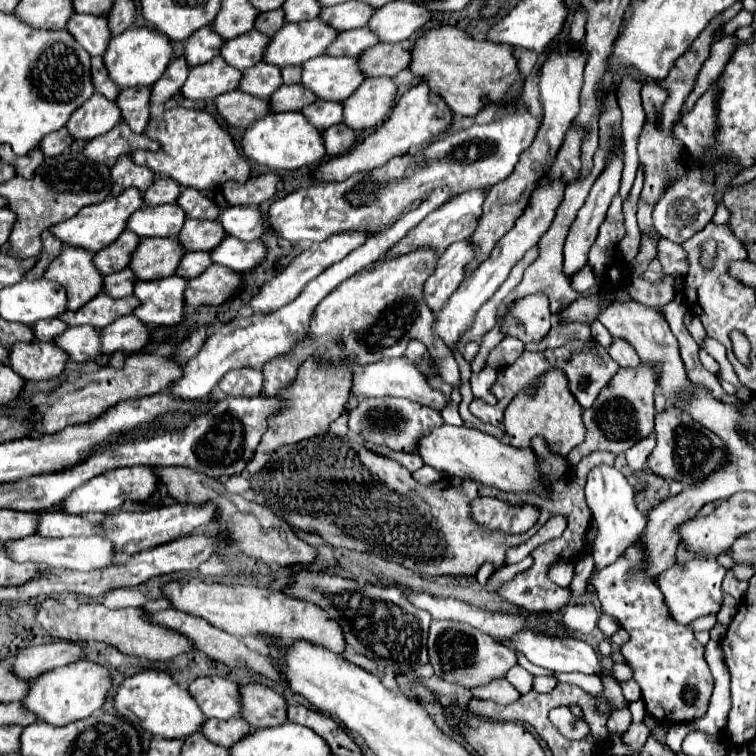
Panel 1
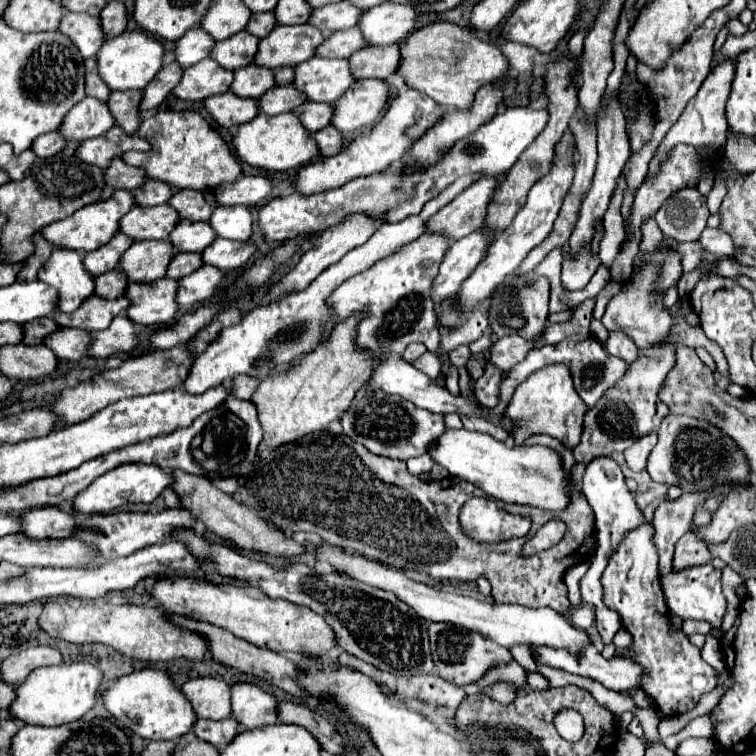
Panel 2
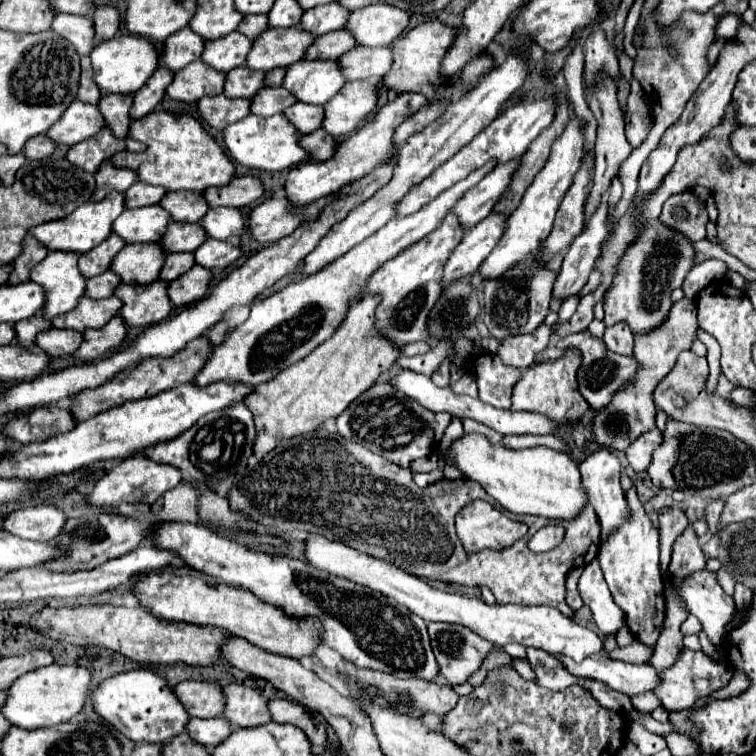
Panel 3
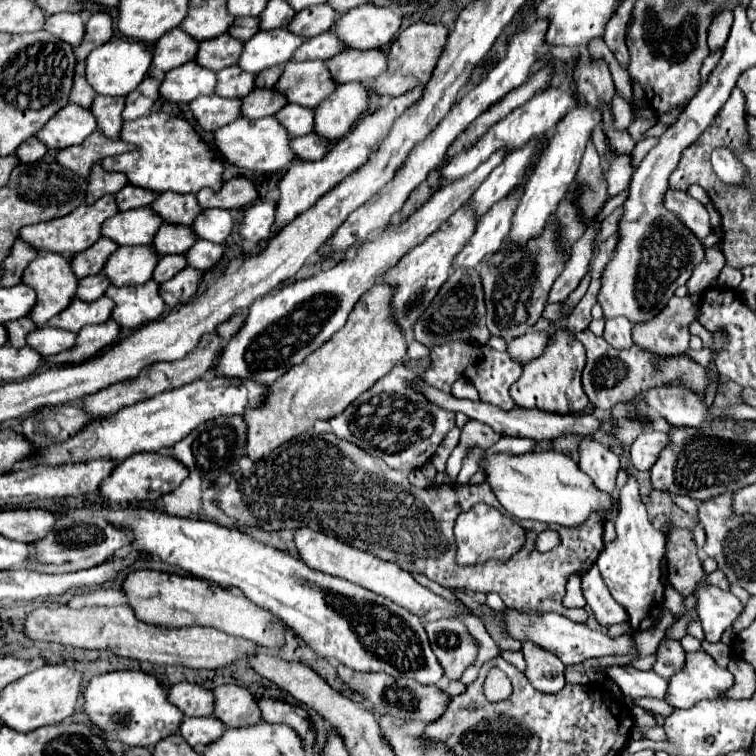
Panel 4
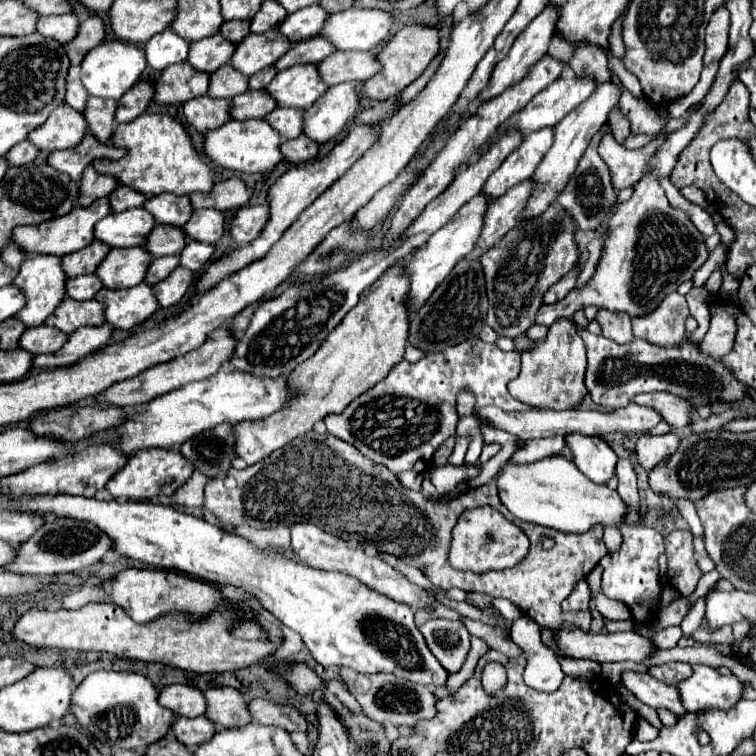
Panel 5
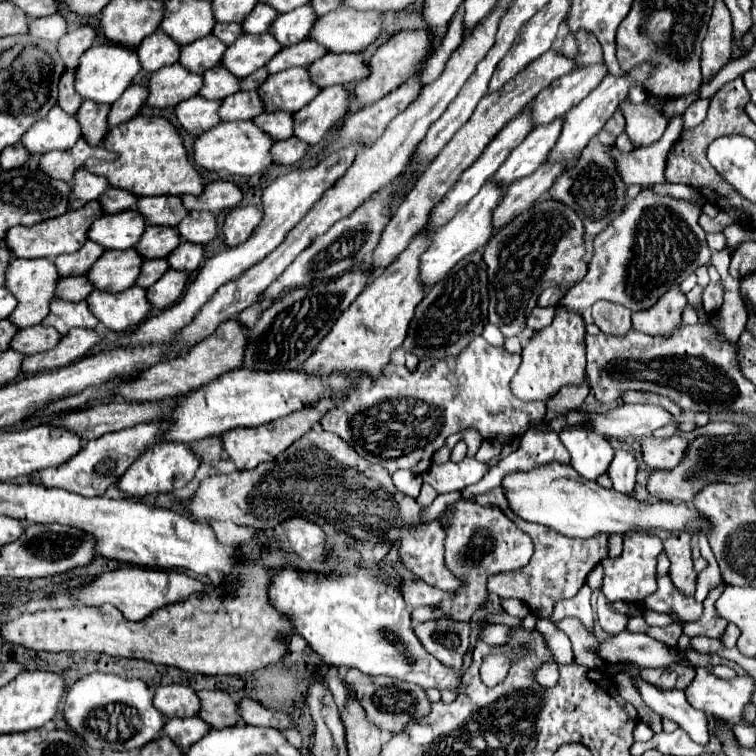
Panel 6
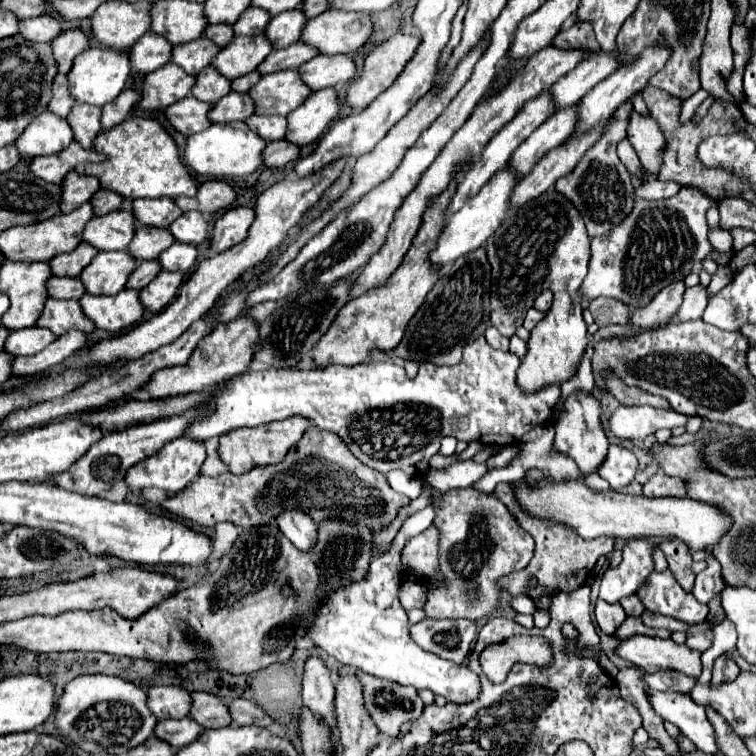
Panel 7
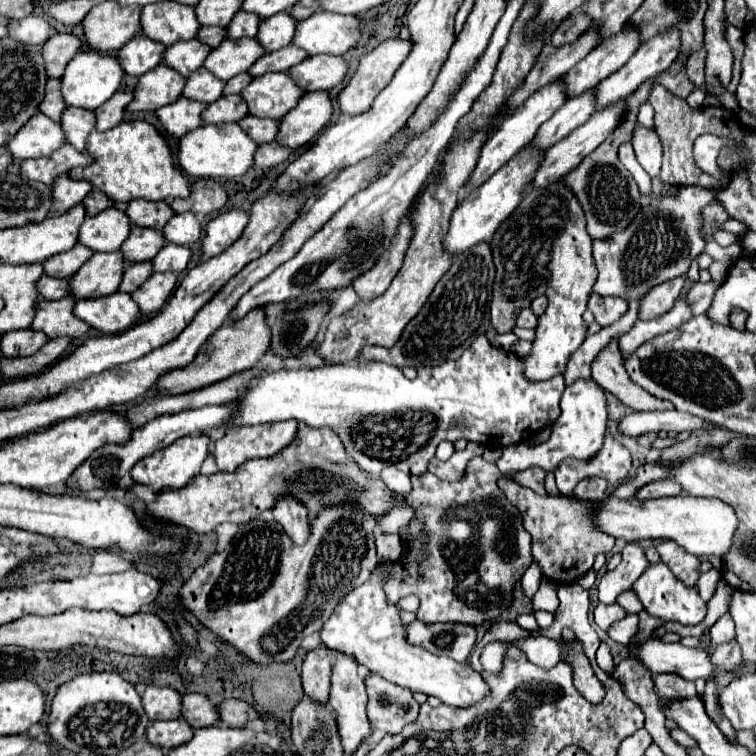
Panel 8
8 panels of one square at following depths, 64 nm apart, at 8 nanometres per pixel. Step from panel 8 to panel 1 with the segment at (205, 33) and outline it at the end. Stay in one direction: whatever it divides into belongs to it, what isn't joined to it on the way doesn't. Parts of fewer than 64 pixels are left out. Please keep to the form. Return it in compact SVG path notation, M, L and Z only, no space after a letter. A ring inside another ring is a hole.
M272 10L272 12L262 12L260 18L256 20L256 30L260 30L266 36L274 36L282 26L284 26L284 10Z

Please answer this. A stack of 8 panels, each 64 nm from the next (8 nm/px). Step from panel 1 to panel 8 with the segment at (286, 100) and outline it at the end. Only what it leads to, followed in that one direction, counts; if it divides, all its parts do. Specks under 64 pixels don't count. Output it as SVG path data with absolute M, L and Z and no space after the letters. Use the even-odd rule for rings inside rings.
M238 94L236 96L222 96L222 98L218 98L202 114L206 124L240 122L244 116L248 116L248 104Z

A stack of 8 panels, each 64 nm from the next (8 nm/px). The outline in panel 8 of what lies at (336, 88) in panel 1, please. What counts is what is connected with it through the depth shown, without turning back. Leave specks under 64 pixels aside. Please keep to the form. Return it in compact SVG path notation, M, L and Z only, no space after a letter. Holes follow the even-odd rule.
M268 72L250 82L248 88L242 90L242 98L248 102L250 114L258 118L284 118L304 96L304 90L288 76L288 72Z

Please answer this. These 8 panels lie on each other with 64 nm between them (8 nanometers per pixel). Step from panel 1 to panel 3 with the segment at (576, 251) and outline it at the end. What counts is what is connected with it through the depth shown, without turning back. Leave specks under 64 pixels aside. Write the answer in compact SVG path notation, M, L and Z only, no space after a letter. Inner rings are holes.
M608 76L608 78L600 78L598 82L598 92L596 92L596 98L588 98L588 106L594 114L594 118L598 120L598 136L596 136L596 168L594 168L594 186L588 194L588 200L586 200L586 206L584 206L584 224L588 222L588 218L596 212L596 208L600 206L600 200L602 200L602 194L608 192L612 180L616 178L618 170L620 170L620 164L630 156L632 152L632 146L630 142L626 140L626 134L624 134L624 114L622 114L622 108L618 104L618 96L616 96L616 82Z

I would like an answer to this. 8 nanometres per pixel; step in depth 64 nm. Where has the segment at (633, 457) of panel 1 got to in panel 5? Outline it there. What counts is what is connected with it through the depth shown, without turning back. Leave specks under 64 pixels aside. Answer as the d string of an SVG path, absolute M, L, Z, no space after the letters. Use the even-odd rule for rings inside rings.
M642 434L636 442L636 462L646 468L652 470L658 462L662 462L664 458L668 458L668 454L676 452L676 446L680 442L678 434L662 434L662 436L652 436L652 434Z

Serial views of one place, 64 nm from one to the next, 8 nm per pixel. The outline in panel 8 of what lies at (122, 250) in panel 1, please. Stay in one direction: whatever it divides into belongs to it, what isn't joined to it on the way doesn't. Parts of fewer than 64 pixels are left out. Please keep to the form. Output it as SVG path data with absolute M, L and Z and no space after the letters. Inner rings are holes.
M76 244L72 250L62 252L62 254L56 254L56 256L52 256L52 258L48 258L48 260L44 262L44 272L46 272L48 276L68 278L68 280L70 280L70 278L80 270L80 266L94 254L92 250L90 250L90 254L88 254L88 250L90 250L90 248L86 248L84 244Z

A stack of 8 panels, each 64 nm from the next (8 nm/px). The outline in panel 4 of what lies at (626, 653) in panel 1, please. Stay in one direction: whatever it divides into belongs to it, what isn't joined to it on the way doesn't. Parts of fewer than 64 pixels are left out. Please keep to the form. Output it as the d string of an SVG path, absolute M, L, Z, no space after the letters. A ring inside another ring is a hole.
M630 476L626 486L620 490L620 512L614 524L616 540L604 544L604 550L598 556L596 564L600 568L604 582L610 588L612 598L628 612L630 626L642 632L654 628L662 614L664 584L660 580L660 562L664 554L664 534L650 524L634 476ZM688 652L684 668L668 680L666 702L672 708L688 708L700 700L720 698L734 684L730 670L720 668L706 652Z

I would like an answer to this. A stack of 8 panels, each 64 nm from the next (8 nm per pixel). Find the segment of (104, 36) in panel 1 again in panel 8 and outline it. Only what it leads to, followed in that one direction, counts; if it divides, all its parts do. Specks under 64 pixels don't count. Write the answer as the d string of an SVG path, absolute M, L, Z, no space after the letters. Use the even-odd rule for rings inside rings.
M28 16L10 22L10 36L20 40L20 42L30 42L30 44L44 44L52 34L52 26L44 16Z

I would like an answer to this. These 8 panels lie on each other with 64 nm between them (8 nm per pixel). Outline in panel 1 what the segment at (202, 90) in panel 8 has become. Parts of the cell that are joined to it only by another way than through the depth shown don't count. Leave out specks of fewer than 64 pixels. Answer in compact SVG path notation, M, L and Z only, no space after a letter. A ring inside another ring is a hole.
M260 62L248 70L244 70L244 78L240 84L240 90L260 96L260 98L270 98L278 88L282 86L282 72L274 64Z

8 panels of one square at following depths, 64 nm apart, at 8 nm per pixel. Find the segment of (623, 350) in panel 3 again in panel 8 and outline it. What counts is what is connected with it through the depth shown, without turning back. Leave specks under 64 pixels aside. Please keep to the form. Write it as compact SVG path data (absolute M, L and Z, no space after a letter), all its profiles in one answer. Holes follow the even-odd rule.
M590 294L588 310L594 314L600 326L608 326L626 314L628 302L622 298L600 298L598 294Z

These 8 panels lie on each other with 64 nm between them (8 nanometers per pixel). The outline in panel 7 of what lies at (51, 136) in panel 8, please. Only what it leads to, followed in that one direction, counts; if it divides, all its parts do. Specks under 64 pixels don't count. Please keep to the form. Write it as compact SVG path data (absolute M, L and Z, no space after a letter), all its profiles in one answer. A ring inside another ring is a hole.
M46 110L32 126L28 126L28 130L24 130L24 134L20 134L16 146L24 156L46 156L64 150L72 142L74 132L68 120Z

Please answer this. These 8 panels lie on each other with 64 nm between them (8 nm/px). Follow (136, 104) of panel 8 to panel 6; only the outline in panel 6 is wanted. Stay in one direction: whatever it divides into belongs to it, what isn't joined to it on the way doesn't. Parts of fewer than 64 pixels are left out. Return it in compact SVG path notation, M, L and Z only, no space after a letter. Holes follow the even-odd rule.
M170 64L152 74L148 88L148 106L174 108L182 100L192 98L192 92L200 92L202 74L194 74L186 70L182 64Z

